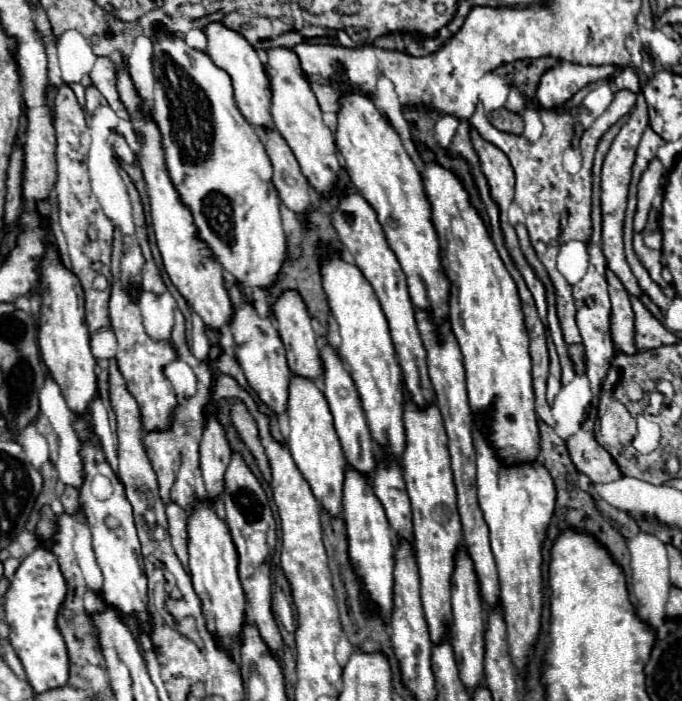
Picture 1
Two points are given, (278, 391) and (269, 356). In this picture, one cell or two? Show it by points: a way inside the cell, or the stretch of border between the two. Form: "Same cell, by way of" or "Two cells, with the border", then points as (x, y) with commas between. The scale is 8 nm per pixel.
Same cell, by way of (273, 373)

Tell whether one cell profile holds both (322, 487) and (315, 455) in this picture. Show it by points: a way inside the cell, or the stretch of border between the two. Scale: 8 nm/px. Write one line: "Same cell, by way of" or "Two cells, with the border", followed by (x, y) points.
Same cell, by way of (322, 471)

